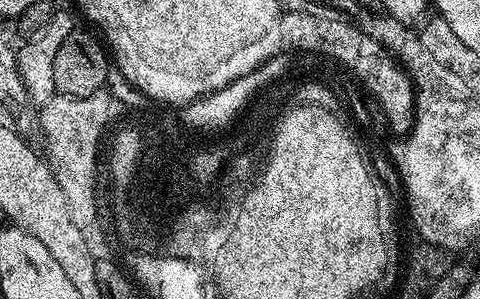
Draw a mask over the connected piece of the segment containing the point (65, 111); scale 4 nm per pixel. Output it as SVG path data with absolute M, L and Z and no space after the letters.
M106 89L93 92L84 98L70 98L56 93L55 97L42 103L39 126L43 129L43 142L47 145L46 161L55 172L55 179L67 201L73 224L79 230L87 231L99 220L101 207L94 198L95 177L93 170L98 165L101 153L99 141L111 114L113 99Z

